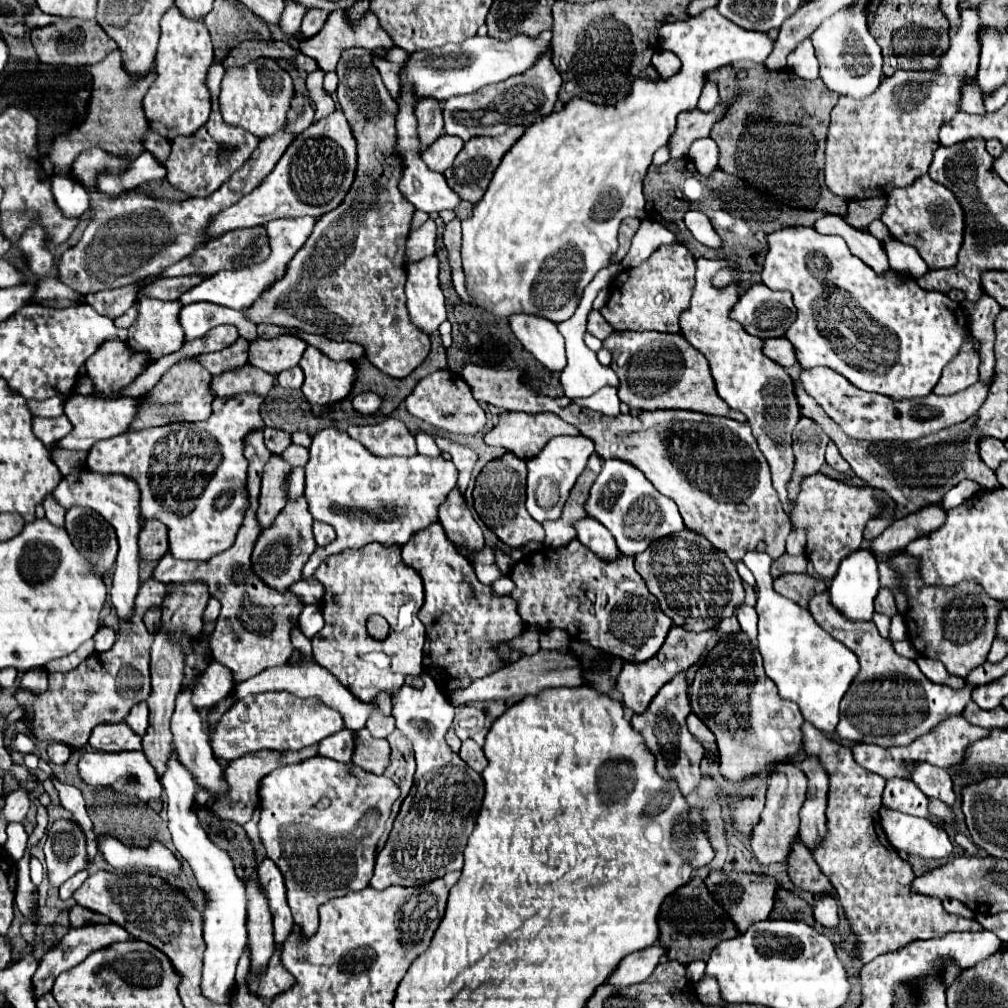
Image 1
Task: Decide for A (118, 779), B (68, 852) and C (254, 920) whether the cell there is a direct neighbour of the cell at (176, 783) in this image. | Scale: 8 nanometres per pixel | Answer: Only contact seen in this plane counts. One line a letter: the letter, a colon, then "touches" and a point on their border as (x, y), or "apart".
A: touches (162, 785)
B: apart
C: touches (246, 913)

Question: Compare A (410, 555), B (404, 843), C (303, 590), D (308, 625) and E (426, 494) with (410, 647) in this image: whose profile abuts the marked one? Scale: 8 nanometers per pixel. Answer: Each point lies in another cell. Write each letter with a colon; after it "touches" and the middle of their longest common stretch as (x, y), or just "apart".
A: touches (420, 607)
B: touches (398, 691)
C: touches (323, 585)
D: touches (323, 619)
E: touches (356, 548)

